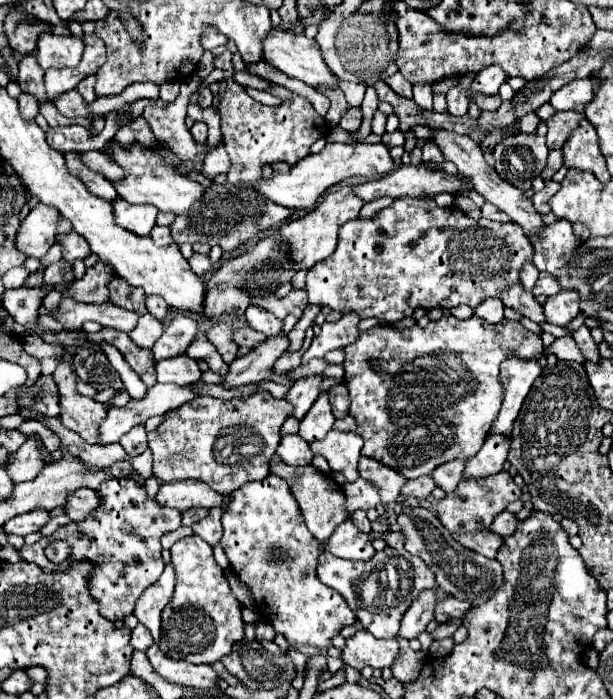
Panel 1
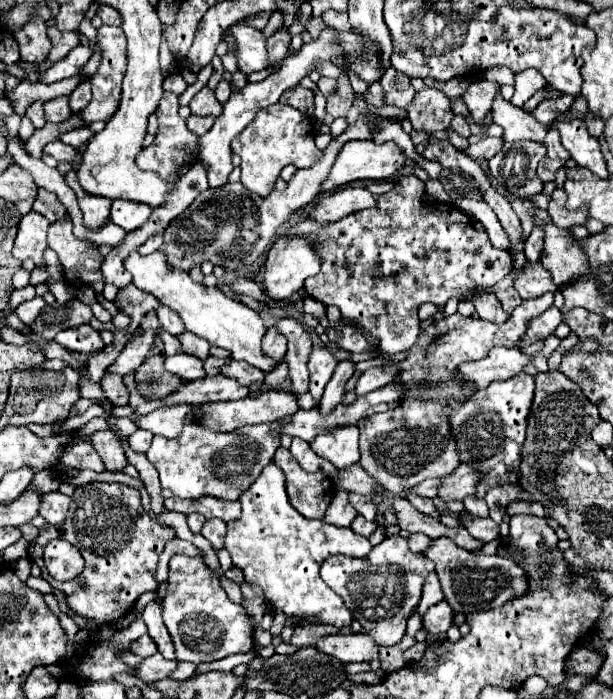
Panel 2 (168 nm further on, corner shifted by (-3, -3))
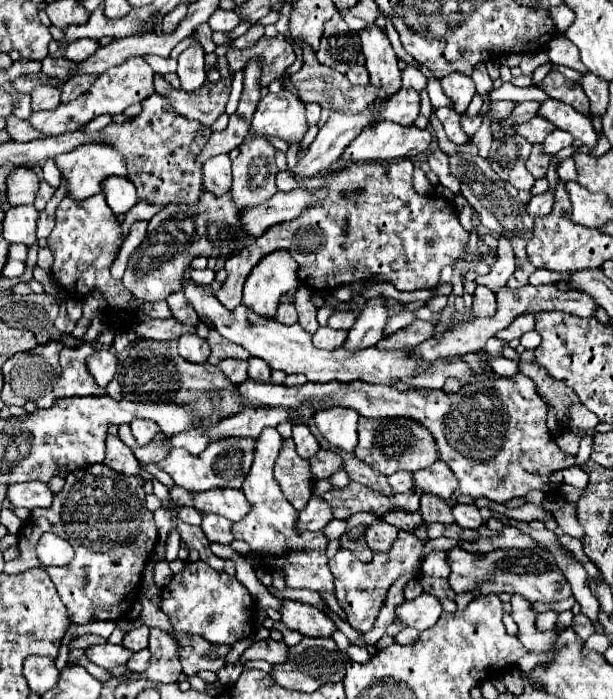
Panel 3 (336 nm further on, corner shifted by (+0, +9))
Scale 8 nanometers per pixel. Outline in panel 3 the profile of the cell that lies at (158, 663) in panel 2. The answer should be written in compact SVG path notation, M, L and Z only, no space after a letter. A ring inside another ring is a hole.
M94 644L94 646L88 646L84 650L84 656L94 662L96 666L100 668L116 668L120 664L126 664L128 658L130 658L130 650L126 650L124 646L116 646L116 644Z

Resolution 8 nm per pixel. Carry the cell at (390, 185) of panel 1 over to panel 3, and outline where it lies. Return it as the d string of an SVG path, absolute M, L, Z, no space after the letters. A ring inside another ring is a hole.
M326 188L276 192L268 202L254 208L244 208L244 216L240 218L244 220L244 228L248 228L248 236L256 238L278 222L298 218L306 206L310 206L316 200L322 200L324 196Z

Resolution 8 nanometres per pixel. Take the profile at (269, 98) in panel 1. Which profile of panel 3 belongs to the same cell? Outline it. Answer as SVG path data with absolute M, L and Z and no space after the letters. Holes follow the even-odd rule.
M304 48L304 66L300 72L290 76L294 88L300 94L302 102L316 102L326 110L340 110L340 112L364 112L364 108L368 108L368 104L372 104L378 96L376 86L368 84L368 86L354 86L348 82L348 78L340 72L334 72L332 68L324 68L318 60L316 54L310 48Z

